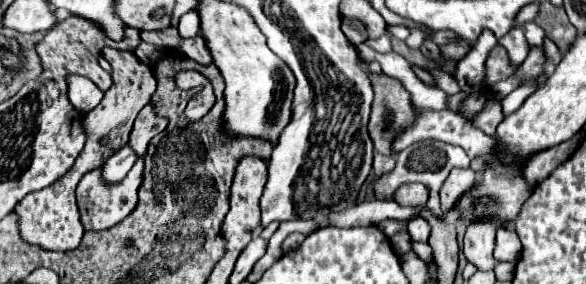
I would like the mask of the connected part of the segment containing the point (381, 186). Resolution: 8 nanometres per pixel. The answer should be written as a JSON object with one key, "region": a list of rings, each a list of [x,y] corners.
{"region":[[[423,141],[423,143],[413,143],[407,149],[403,149],[397,155],[397,165],[389,175],[383,175],[377,185],[375,185],[375,197],[377,199],[391,199],[393,191],[401,187],[403,183],[423,183],[429,189],[429,199],[427,208],[440,219],[444,219],[446,214],[440,207],[439,189],[441,183],[445,183],[445,177],[449,175],[453,168],[468,168],[471,160],[465,151],[459,147],[439,141]]]}

